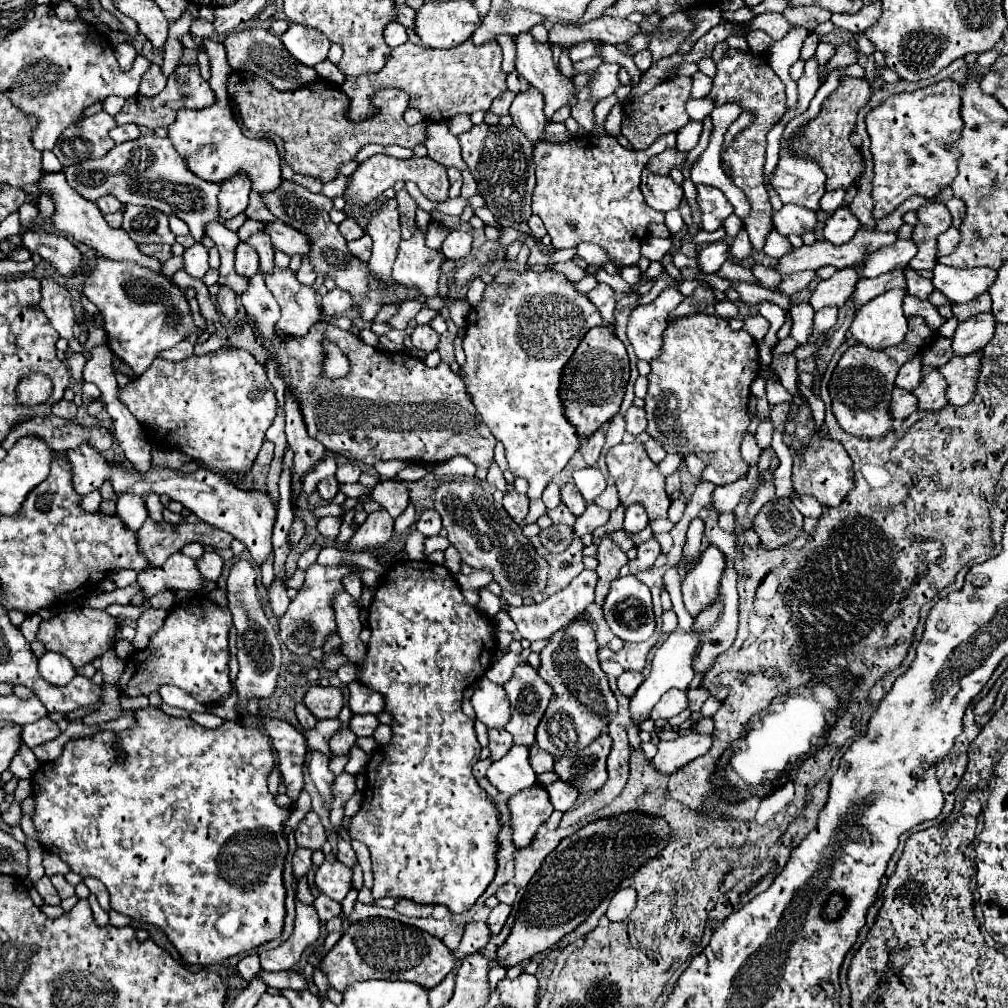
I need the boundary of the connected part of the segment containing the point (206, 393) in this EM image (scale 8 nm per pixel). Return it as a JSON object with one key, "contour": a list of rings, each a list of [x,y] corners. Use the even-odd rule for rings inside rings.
{"contour":[[[219,349],[201,357],[193,355],[185,361],[165,361],[157,357],[143,375],[119,389],[119,401],[127,405],[149,435],[151,431],[155,433],[155,441],[159,445],[169,445],[171,449],[185,453],[203,469],[209,467],[231,485],[245,479],[253,467],[253,461],[265,441],[265,431],[277,415],[275,389],[265,375],[265,367],[259,365],[245,349]],[[225,471],[235,471],[237,479],[229,479]]]}

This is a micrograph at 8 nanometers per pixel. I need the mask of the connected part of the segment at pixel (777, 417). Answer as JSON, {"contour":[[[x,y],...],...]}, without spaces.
{"contour":[[[789,401],[787,403],[779,403],[779,405],[769,405],[769,407],[771,407],[771,421],[775,425],[783,423],[787,419],[787,413],[791,411],[791,403]]]}

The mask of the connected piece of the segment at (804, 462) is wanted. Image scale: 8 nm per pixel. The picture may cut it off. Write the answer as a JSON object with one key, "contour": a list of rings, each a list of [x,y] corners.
{"contour":[[[813,419],[803,427],[789,423],[785,429],[785,437],[783,437],[785,443],[787,443],[789,435],[801,437],[807,445],[807,453],[803,457],[797,457],[793,453],[793,487],[795,487],[795,491],[811,493],[821,501],[821,505],[827,505],[827,507],[839,505],[843,501],[845,493],[849,493],[849,489],[853,487],[853,471],[851,471],[851,461],[849,461],[847,451],[841,447],[841,443],[831,441],[825,435],[821,435],[815,429]]]}

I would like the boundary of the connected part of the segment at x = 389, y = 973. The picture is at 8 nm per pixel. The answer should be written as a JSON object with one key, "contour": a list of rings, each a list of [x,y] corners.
{"contour":[[[367,917],[349,925],[337,945],[321,959],[319,969],[325,973],[329,985],[343,993],[351,983],[367,979],[411,981],[425,989],[431,989],[445,979],[445,975],[455,967],[455,963],[457,959],[453,951],[449,951],[441,939],[395,919]]]}

